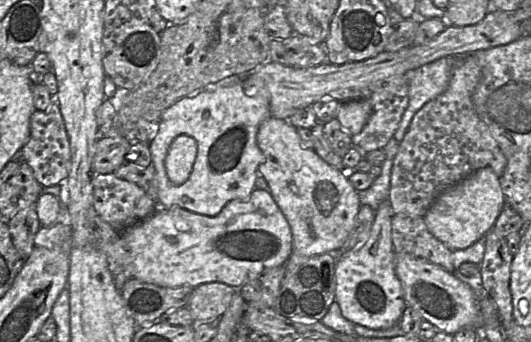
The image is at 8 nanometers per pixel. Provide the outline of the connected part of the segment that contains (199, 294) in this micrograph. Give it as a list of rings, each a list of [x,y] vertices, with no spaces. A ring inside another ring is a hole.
[[[203,283],[193,288],[188,307],[198,322],[221,317],[228,309],[235,292],[235,288],[224,283]]]

